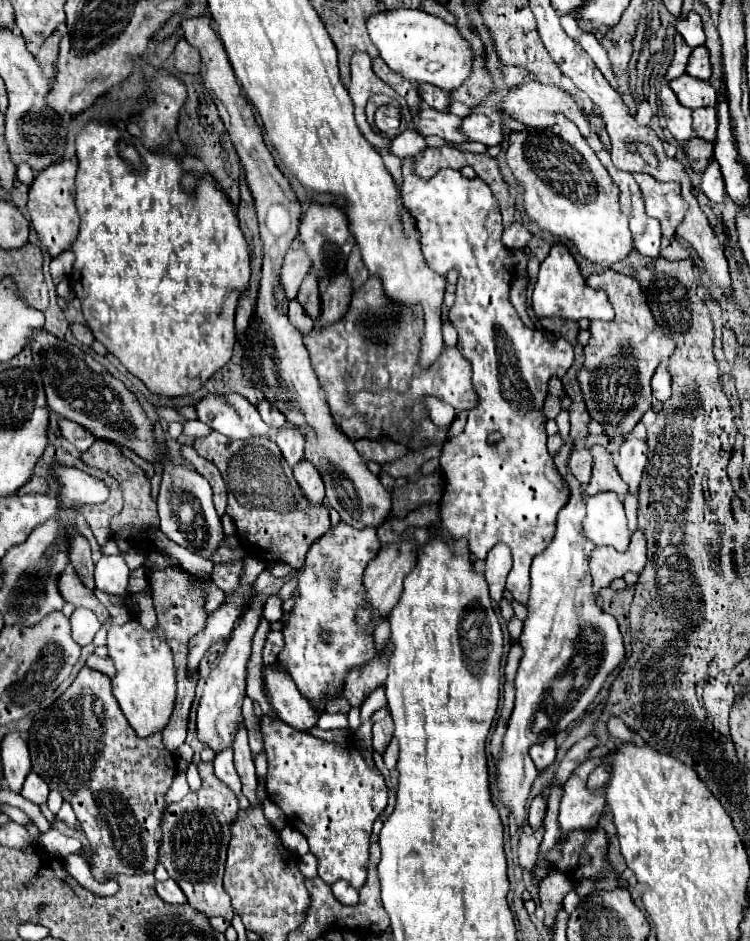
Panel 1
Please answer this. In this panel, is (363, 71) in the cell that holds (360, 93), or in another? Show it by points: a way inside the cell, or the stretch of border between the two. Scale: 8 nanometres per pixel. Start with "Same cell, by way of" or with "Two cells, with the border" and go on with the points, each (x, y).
Same cell, by way of (359, 82)

